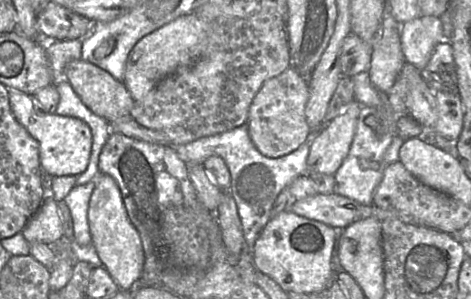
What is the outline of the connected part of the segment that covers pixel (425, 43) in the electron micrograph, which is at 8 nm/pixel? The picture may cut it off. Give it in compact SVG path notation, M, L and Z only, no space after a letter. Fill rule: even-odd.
M419 17L401 25L401 46L406 62L419 70L427 65L435 46L443 40L441 19Z

